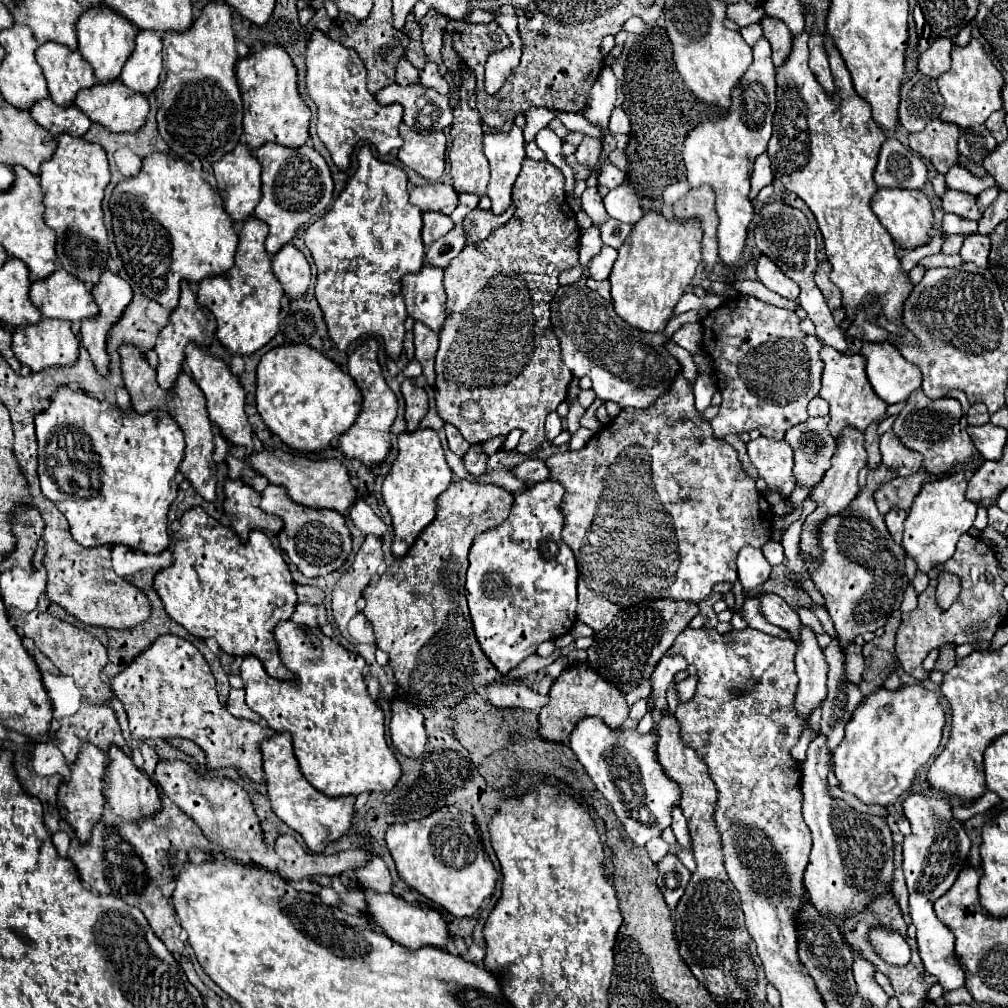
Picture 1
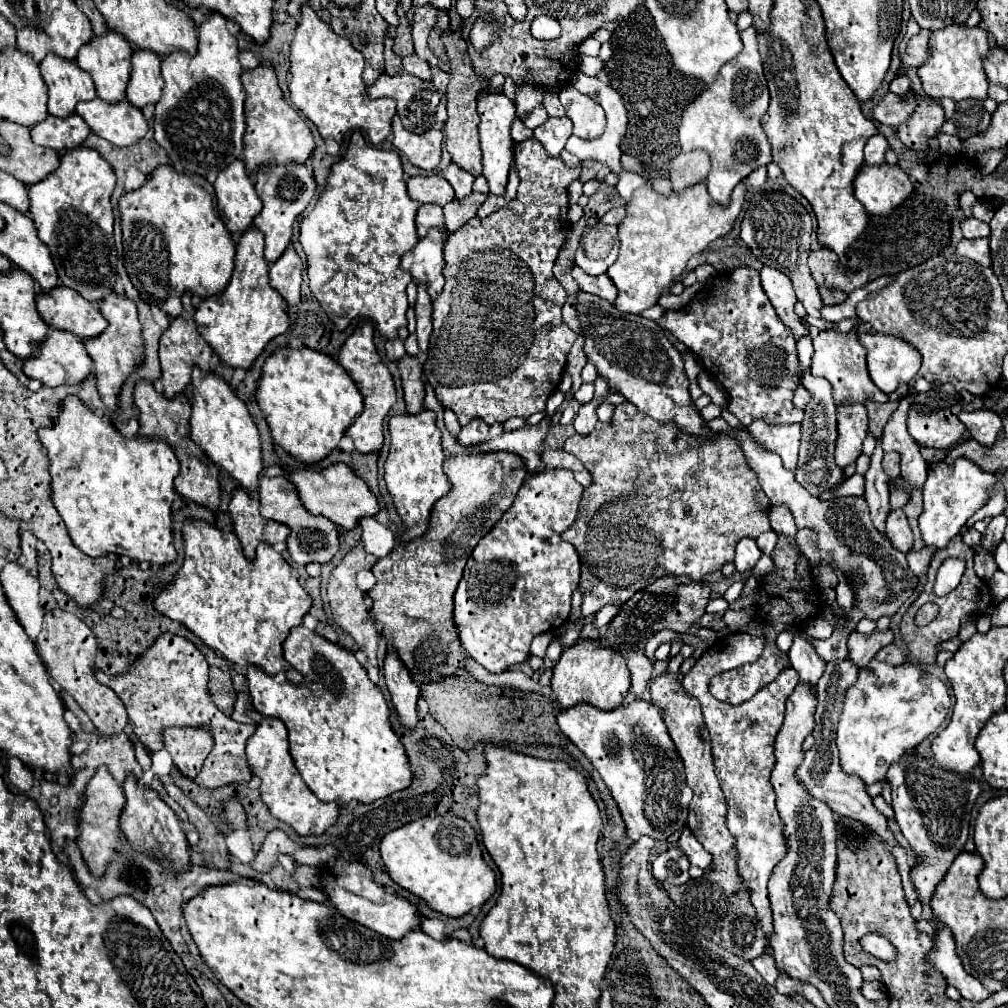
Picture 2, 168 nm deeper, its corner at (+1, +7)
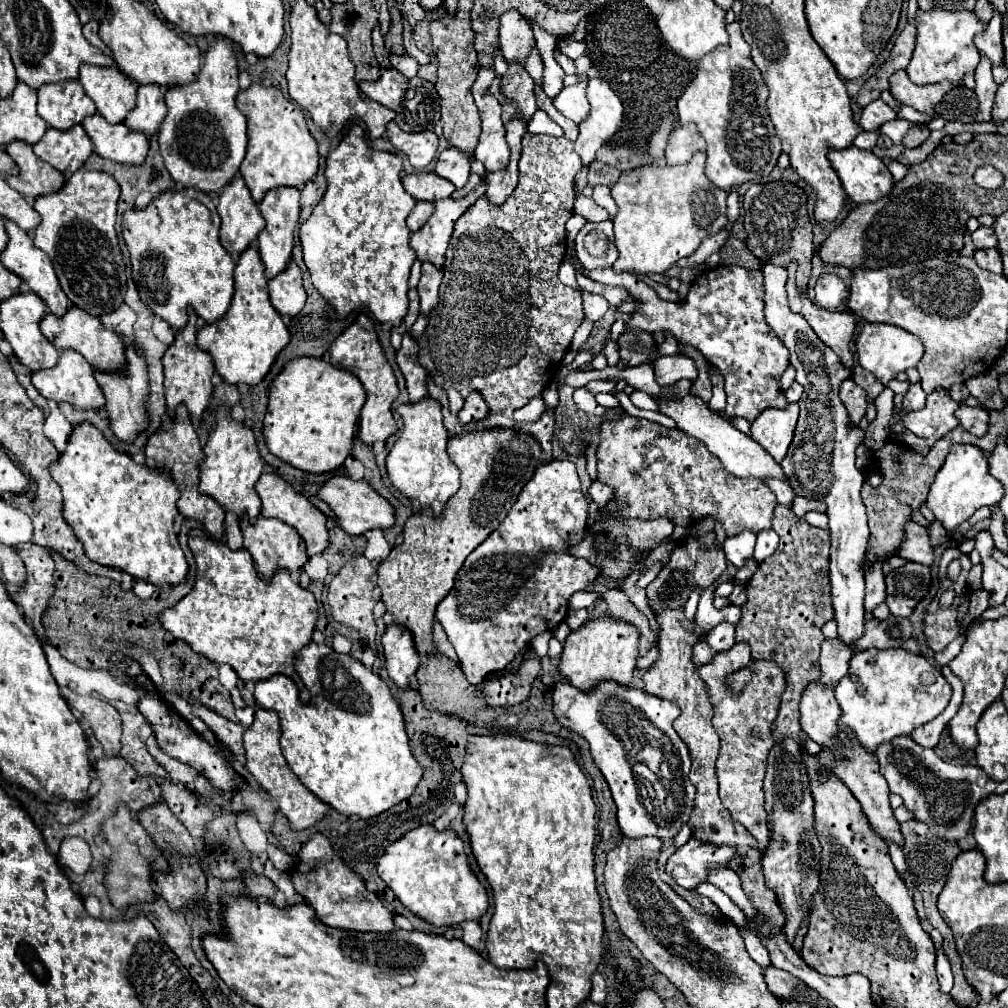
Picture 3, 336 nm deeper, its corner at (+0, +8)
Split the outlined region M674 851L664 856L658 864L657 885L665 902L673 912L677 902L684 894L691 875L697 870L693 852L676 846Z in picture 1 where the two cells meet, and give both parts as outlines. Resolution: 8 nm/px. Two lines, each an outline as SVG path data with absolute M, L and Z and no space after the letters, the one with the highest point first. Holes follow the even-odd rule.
M680 846L674 847L674 852L677 853L678 858L680 858L681 862L683 862L684 866L688 868L688 871L692 874L697 870L697 863L694 858L693 852L689 852L689 850L684 850L684 848L680 848Z
M671 852L664 856L658 864L657 885L664 896L665 902L673 912L677 902L684 894L685 888L690 881L692 873L684 866L676 852Z

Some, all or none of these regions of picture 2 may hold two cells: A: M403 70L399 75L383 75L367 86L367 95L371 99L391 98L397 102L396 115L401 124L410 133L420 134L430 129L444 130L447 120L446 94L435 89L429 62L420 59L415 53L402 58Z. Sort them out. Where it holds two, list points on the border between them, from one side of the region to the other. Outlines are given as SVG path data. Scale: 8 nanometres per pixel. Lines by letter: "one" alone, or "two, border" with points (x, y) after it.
A: two, border (404, 69), (407, 73), (431, 82)

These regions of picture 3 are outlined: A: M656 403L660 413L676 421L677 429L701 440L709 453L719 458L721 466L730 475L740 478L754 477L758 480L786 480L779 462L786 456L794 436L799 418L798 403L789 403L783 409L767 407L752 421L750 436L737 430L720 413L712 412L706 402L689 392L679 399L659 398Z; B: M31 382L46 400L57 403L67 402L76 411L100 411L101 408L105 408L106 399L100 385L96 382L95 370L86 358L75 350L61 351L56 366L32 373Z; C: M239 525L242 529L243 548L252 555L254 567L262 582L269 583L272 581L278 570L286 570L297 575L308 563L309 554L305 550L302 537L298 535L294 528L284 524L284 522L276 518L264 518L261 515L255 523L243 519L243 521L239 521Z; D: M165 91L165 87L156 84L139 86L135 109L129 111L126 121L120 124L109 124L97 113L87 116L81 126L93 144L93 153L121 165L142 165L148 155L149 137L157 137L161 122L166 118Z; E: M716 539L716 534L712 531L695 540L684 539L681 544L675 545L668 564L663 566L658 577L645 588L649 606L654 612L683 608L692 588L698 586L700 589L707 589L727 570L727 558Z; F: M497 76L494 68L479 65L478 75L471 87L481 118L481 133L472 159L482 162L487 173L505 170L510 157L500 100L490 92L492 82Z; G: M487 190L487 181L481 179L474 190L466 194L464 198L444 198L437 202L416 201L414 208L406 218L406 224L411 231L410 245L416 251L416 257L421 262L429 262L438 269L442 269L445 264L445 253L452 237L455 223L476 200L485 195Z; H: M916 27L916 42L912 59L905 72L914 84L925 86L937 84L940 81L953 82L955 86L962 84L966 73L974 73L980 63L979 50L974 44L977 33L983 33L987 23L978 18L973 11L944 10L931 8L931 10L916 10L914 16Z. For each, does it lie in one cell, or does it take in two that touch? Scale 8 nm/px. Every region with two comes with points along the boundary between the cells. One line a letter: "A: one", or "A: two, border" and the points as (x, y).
A: two, border (751, 435), (764, 449), (778, 462)
B: one
C: one
D: two, border (122, 123), (135, 131), (148, 137)
E: one
F: one
G: two, border (433, 203), (434, 206), (431, 214), (416, 231), (411, 233)
H: one

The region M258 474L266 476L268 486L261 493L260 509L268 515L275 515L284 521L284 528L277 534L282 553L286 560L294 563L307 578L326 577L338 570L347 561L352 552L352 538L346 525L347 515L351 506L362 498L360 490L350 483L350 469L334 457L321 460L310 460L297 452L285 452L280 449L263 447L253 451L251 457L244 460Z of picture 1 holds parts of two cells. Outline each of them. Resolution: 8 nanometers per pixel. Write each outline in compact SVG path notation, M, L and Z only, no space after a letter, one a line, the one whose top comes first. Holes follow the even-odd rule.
M263 447L253 451L251 457L244 460L258 474L266 476L268 482L284 486L287 495L298 505L312 509L328 509L347 517L351 506L362 498L360 490L350 483L350 469L334 457L321 460L310 460L297 452L285 452L280 449Z
M268 484L261 493L260 509L284 521L284 528L277 534L286 560L294 563L307 578L326 577L338 570L352 552L352 538L346 525L347 517L334 510L312 509L298 505L288 495L284 486Z

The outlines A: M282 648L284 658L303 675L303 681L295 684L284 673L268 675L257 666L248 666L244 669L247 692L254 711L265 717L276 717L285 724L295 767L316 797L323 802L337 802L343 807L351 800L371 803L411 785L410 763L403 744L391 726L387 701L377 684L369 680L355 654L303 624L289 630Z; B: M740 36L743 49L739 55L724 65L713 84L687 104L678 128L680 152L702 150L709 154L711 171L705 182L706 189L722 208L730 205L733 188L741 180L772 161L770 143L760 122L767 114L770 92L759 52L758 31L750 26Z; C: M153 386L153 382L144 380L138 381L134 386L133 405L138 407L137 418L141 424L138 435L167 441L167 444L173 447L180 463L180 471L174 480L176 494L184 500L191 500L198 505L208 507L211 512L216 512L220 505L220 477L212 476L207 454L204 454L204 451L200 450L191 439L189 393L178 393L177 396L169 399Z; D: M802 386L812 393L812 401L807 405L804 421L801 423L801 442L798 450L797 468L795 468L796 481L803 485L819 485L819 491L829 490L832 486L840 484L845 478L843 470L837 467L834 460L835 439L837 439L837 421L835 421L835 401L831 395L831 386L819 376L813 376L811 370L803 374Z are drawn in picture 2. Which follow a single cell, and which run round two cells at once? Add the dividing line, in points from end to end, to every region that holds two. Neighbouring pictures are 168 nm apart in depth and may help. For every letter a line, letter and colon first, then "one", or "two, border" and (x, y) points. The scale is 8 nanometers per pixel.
A: one
B: one
C: one
D: one

